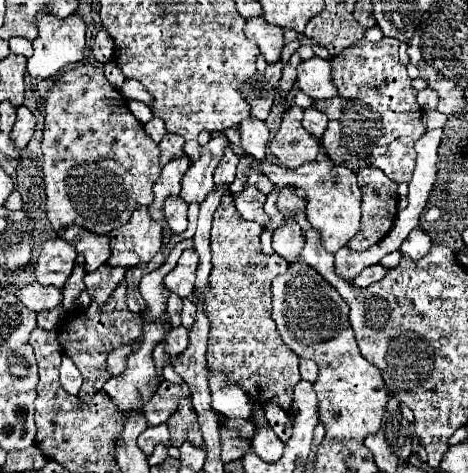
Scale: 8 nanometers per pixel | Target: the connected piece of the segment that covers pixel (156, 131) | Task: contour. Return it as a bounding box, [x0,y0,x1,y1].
[145,116,167,142]

